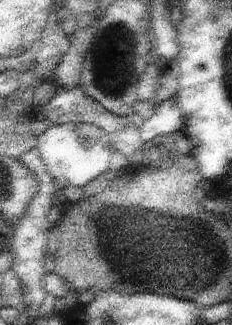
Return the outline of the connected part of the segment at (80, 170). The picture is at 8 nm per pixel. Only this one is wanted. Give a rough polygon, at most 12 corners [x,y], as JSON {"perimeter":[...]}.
{"perimeter":[[87,122],[47,128],[36,149],[61,190],[109,169],[109,135]]}

